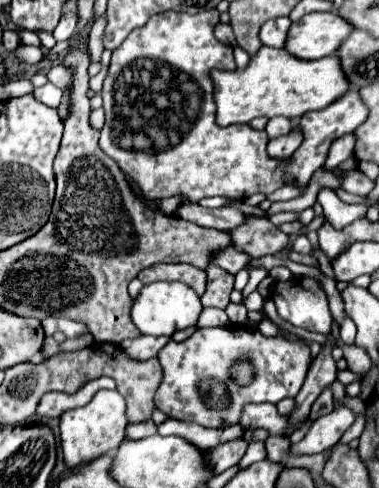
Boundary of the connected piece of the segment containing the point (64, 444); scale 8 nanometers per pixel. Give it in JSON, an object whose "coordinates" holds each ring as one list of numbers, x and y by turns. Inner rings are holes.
{"coordinates":[[99,390,89,404,83,408,67,410,61,414,61,448,63,458,69,468,77,468,81,464,89,464,99,456,113,452,127,438,127,416,125,416,125,400,117,390]]}

